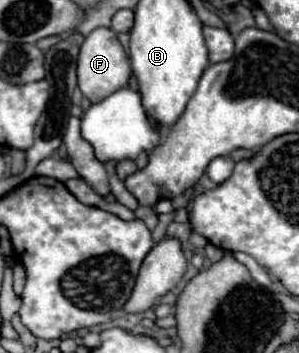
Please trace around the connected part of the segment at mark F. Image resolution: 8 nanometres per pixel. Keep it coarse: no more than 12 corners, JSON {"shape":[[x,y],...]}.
{"shape":[[99,27],[79,53],[79,89],[99,103],[129,85],[117,35]]}

